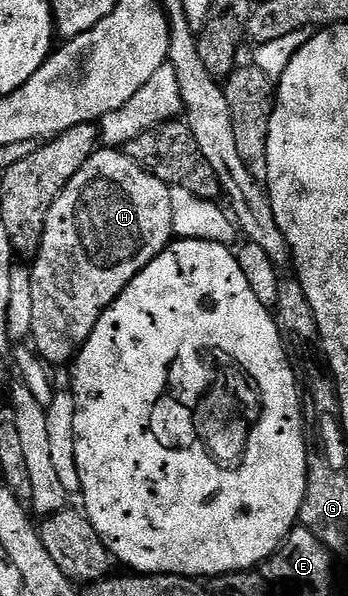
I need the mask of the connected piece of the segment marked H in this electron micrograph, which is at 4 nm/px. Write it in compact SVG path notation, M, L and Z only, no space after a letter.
M105 146L94 151L88 158L88 162L84 162L84 166L80 166L80 170L76 170L72 182L68 182L68 186L64 186L60 198L56 198L56 202L48 214L48 222L44 226L44 238L40 242L37 256L33 257L30 268L32 278L32 330L30 336L32 341L34 340L33 347L47 365L69 365L77 356L78 351L88 342L92 330L96 330L96 322L100 322L104 310L108 310L108 306L112 306L112 302L116 302L116 298L126 289L128 282L132 282L132 278L136 278L136 274L140 274L140 270L144 270L144 266L148 266L148 262L152 262L152 258L159 256L175 239L170 189L171 185L160 182L160 178L145 172L134 159L126 155L125 151Z

